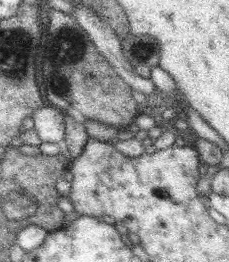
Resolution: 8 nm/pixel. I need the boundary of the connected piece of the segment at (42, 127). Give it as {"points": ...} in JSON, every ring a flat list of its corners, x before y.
{"points":[[43,106,33,113,36,133,42,143,56,143,63,146,65,141,65,114,58,107]]}

